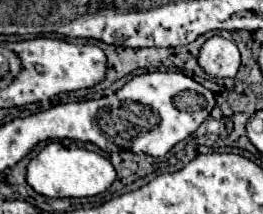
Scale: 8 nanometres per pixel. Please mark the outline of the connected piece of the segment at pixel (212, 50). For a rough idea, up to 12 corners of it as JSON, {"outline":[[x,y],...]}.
{"outline":[[213,35],[197,63],[217,79],[237,75],[241,57],[233,41]]}

